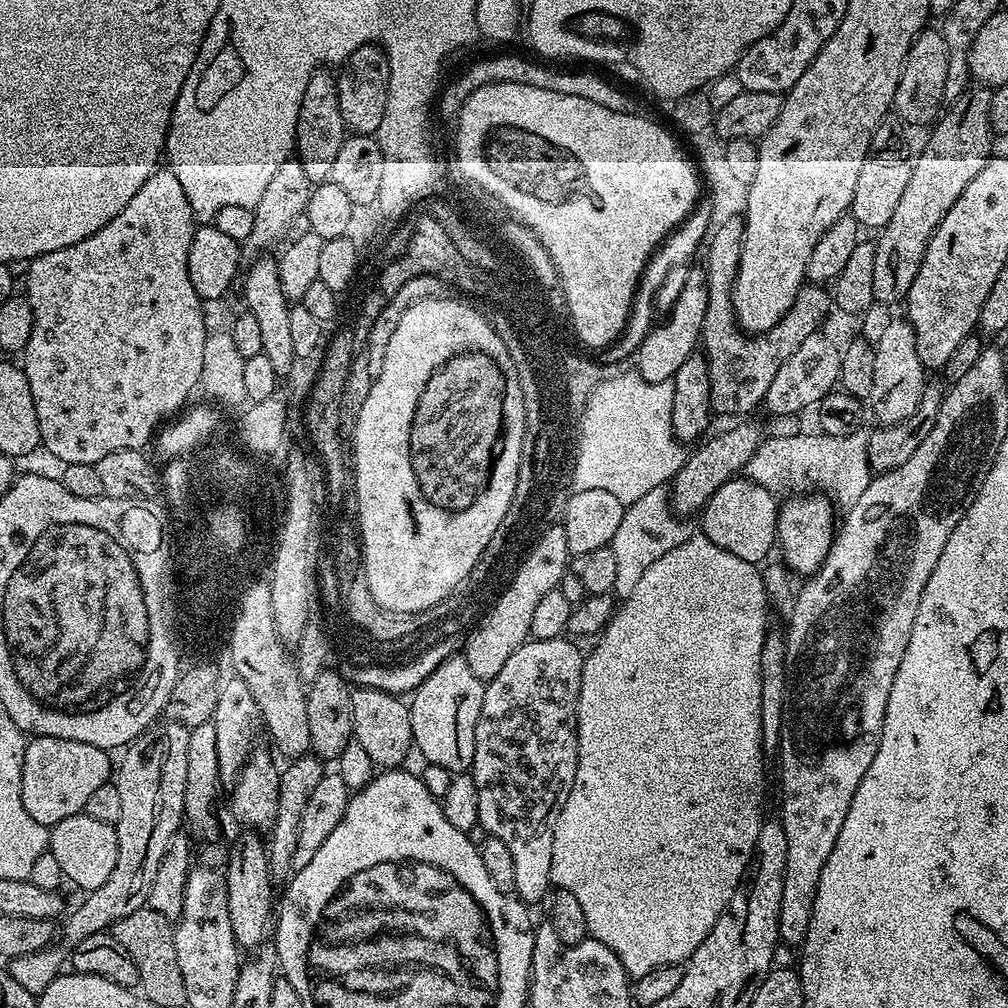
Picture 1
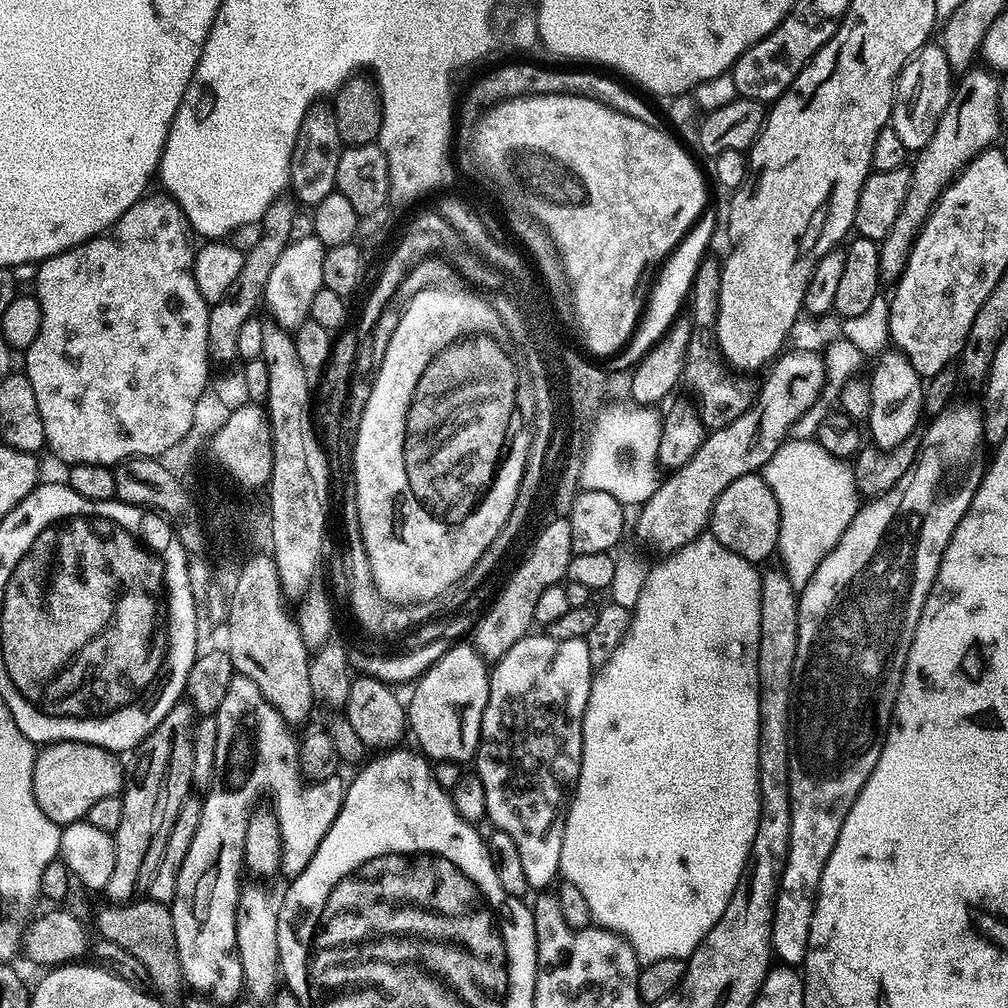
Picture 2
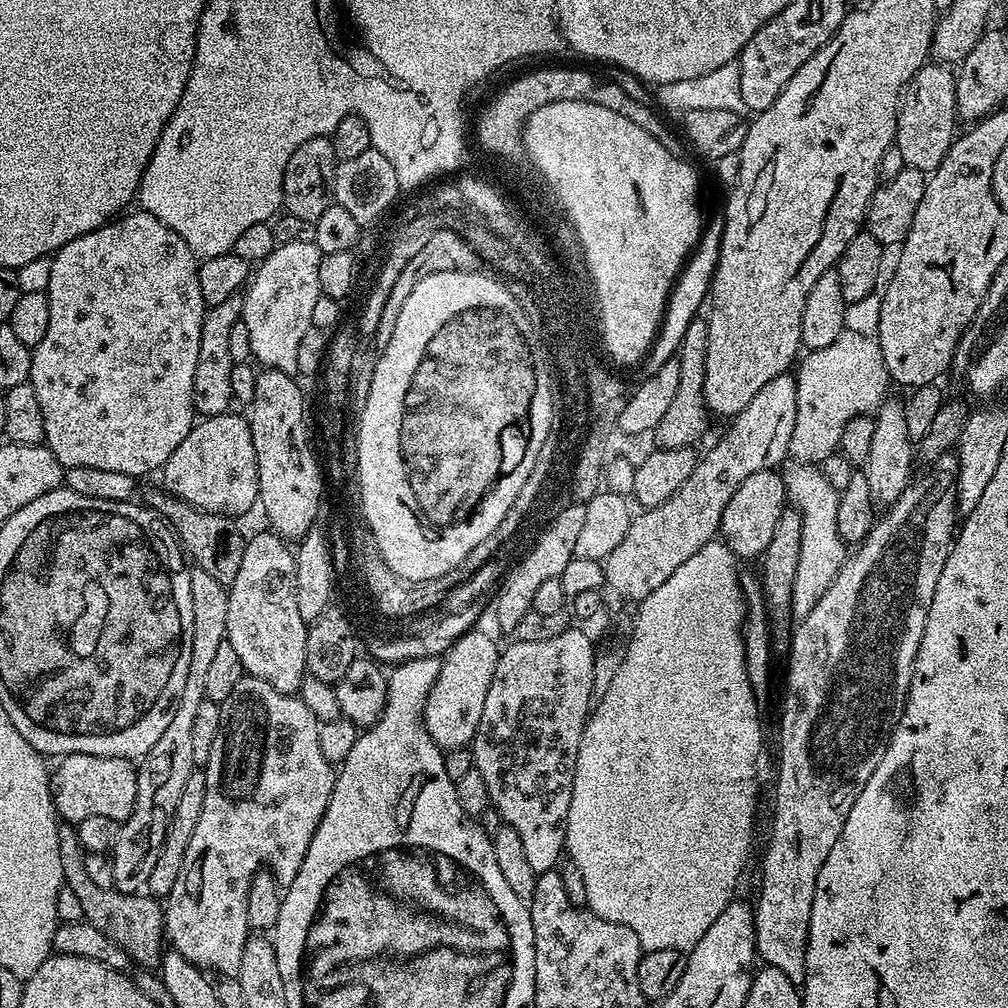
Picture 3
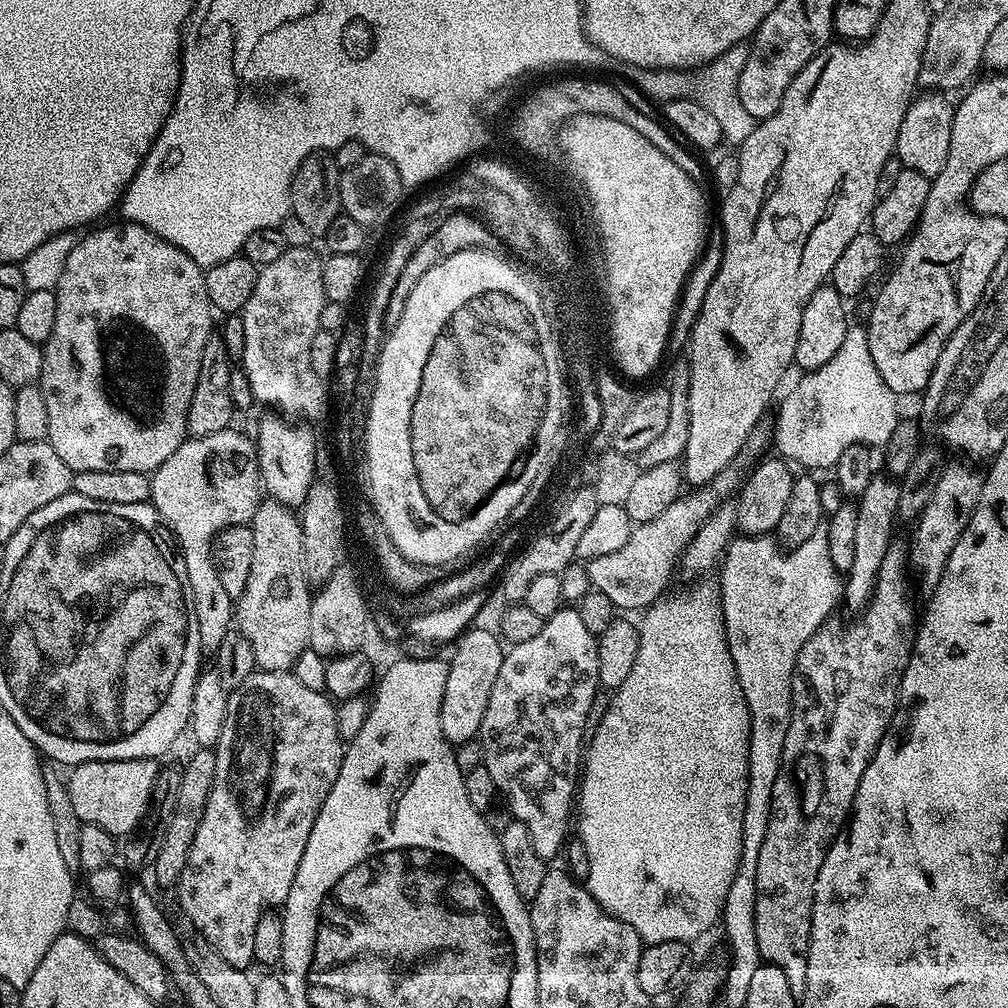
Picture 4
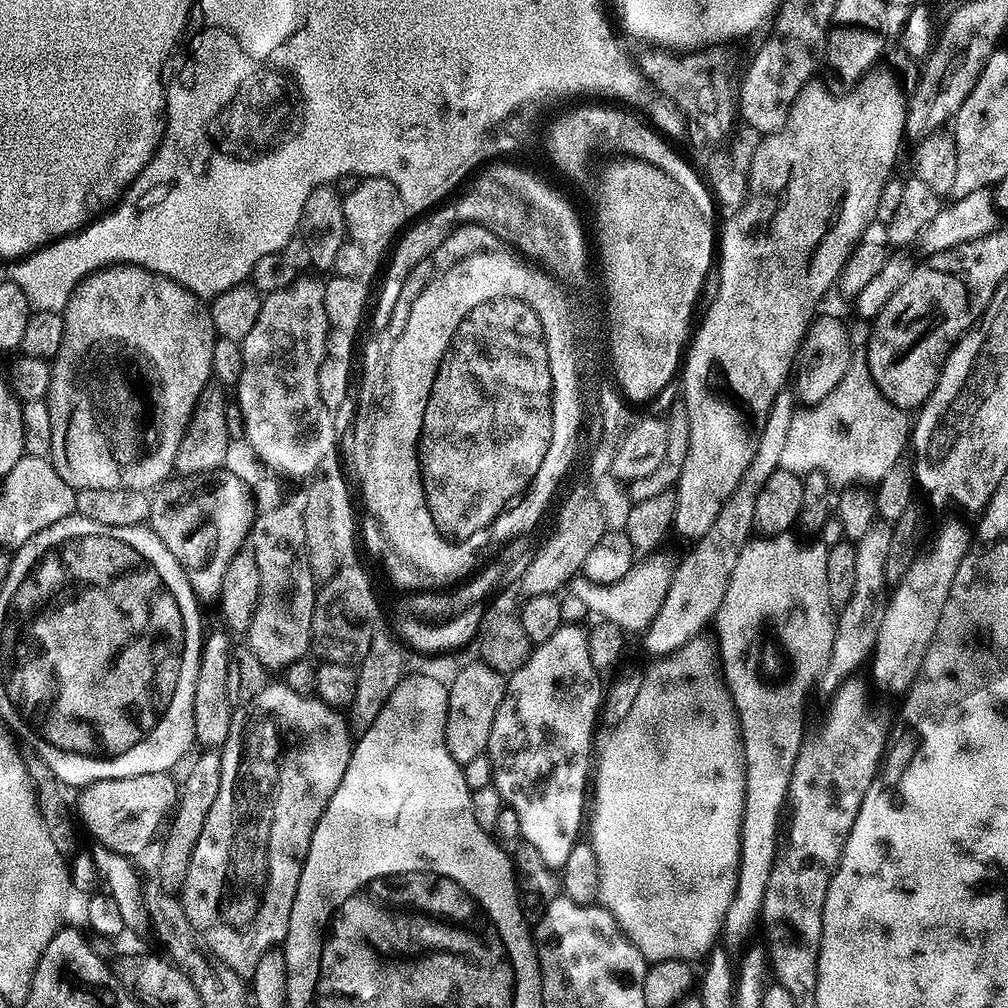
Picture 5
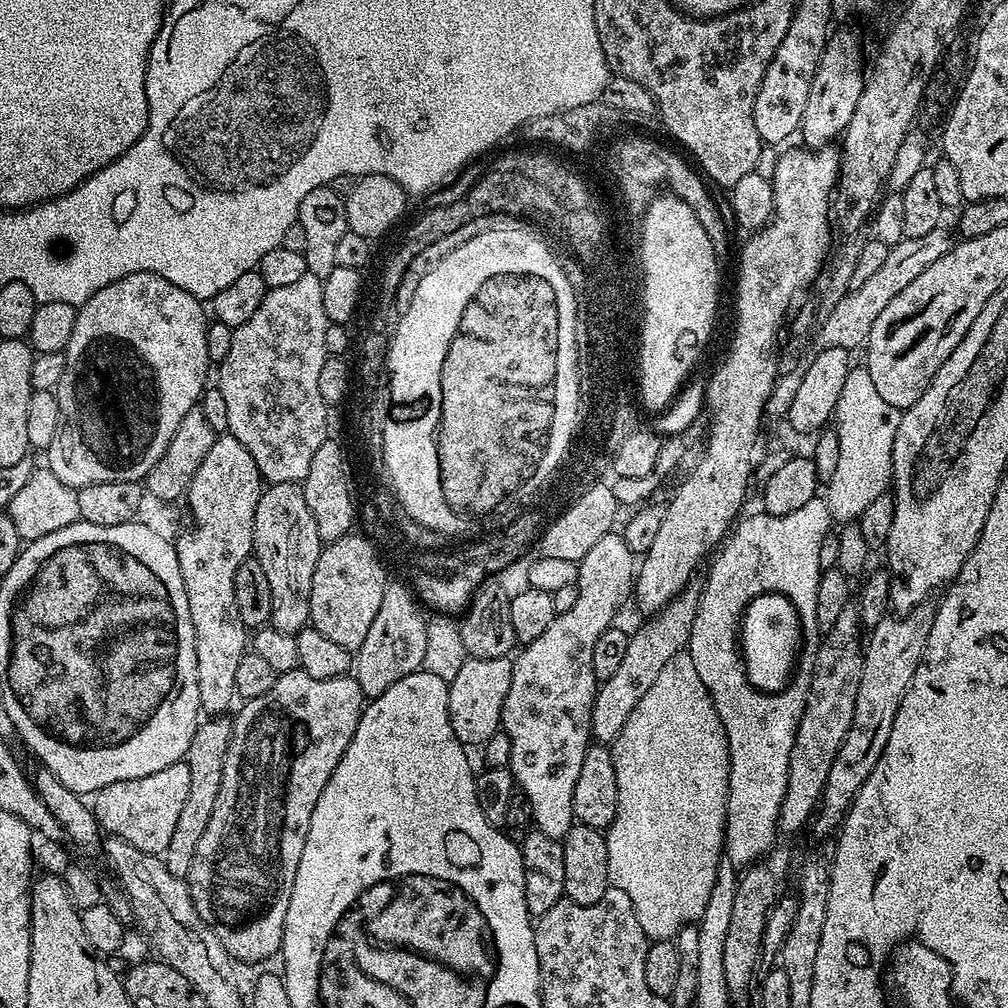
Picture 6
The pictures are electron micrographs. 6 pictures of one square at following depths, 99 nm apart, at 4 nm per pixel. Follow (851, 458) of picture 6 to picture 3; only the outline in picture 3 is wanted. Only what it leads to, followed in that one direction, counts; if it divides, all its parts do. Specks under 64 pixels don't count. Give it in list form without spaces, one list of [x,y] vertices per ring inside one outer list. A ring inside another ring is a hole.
[[[843,330],[829,345],[809,351],[806,356],[794,372],[796,413],[788,451],[793,461],[819,465],[839,449],[843,427],[851,419],[875,413],[884,403],[890,377],[880,344],[871,336]]]

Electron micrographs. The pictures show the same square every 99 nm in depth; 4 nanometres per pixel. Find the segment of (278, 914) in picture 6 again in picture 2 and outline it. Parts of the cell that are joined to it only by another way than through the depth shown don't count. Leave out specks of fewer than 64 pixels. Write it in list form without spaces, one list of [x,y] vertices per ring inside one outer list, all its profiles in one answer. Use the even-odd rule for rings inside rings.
[[[236,674],[232,677],[232,681],[226,689],[226,696],[222,699],[222,704],[218,706],[214,713],[216,725],[218,726],[218,746],[214,746],[214,770],[212,771],[212,780],[206,786],[208,793],[203,793],[202,799],[202,822],[198,825],[198,830],[194,833],[194,842],[190,842],[190,850],[186,850],[186,862],[182,862],[182,870],[178,870],[178,886],[176,893],[170,905],[172,909],[172,917],[174,918],[174,942],[178,946],[178,962],[180,969],[184,975],[184,984],[192,987],[193,993],[199,994],[201,997],[212,1000],[218,1006],[224,1004],[235,1005],[241,999],[244,992],[244,979],[242,978],[242,962],[238,958],[238,950],[236,949],[236,911],[240,905],[240,890],[242,887],[242,869],[244,868],[244,847],[246,846],[246,832],[248,821],[257,811],[256,803],[263,796],[269,796],[272,799],[271,815],[274,817],[277,828],[280,831],[281,838],[281,866],[280,871],[285,877],[291,878],[302,874],[302,870],[306,870],[306,866],[310,866],[310,858],[314,858],[314,854],[318,850],[318,846],[322,842],[322,838],[326,838],[326,834],[330,830],[330,826],[334,822],[334,818],[338,818],[340,807],[344,801],[345,781],[339,775],[328,776],[324,780],[309,782],[304,773],[300,771],[300,746],[298,736],[295,736],[293,729],[282,714],[278,714],[278,710],[274,710],[274,706],[270,706],[270,702],[266,702],[266,698],[262,698],[262,690],[258,690],[258,686],[254,686],[254,682],[250,682],[250,678]]]

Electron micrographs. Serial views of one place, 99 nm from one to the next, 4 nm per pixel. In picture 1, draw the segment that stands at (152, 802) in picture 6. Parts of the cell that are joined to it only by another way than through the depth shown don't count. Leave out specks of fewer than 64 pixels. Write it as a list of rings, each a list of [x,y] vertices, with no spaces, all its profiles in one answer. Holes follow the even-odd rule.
[[[32,736],[25,743],[22,758],[22,804],[26,806],[26,814],[34,818],[34,822],[51,826],[62,822],[62,818],[70,818],[84,811],[90,794],[98,790],[98,786],[107,785],[114,776],[114,760],[109,753],[98,746],[90,746],[86,742],[74,742],[70,738],[54,738],[53,736]]]

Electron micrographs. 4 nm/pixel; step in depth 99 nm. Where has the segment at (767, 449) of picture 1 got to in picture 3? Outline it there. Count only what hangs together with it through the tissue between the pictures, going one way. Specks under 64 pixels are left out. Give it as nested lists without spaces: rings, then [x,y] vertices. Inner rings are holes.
[[[796,462],[791,466],[793,468],[789,472],[783,473],[784,491],[791,507],[798,509],[802,518],[802,544],[798,550],[798,574],[792,591],[792,611],[797,617],[803,618],[815,606],[818,598],[826,594],[830,582],[834,582],[846,559],[846,545],[840,539],[838,530],[840,493],[830,486],[817,465]]]

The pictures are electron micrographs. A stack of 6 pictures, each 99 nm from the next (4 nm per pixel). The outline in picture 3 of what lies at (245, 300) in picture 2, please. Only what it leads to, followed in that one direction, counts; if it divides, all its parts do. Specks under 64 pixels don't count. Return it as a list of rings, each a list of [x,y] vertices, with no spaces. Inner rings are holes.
[[[237,294],[226,298],[226,302],[211,305],[204,313],[202,338],[198,338],[198,366],[194,366],[194,390],[192,391],[193,409],[201,417],[223,416],[233,407],[234,401],[230,390],[230,330],[244,314],[243,295]]]

